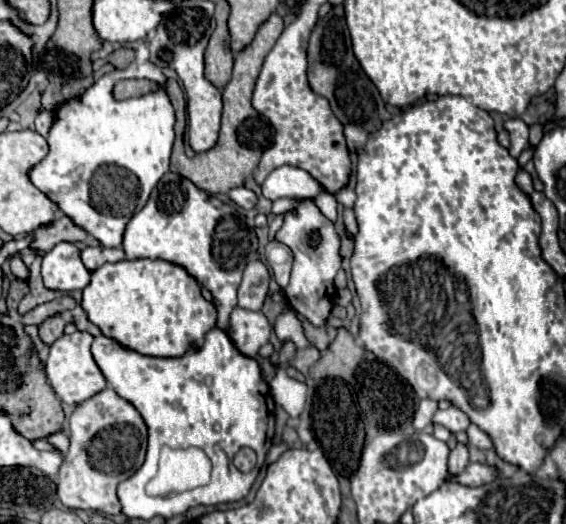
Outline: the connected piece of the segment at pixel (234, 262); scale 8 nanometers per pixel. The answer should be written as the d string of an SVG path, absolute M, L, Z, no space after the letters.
M168 172L154 192L150 194L148 204L132 216L132 220L126 226L124 232L124 254L128 260L138 260L138 258L150 258L150 260L166 260L172 262L180 268L184 268L200 286L212 292L212 304L218 312L218 326L222 330L228 328L228 316L232 308L236 306L236 290L242 280L242 272L248 262L252 262L258 254L258 238L252 228L246 226L244 216L234 204L224 204L216 196L196 188L190 180L184 176L178 176L174 172Z

